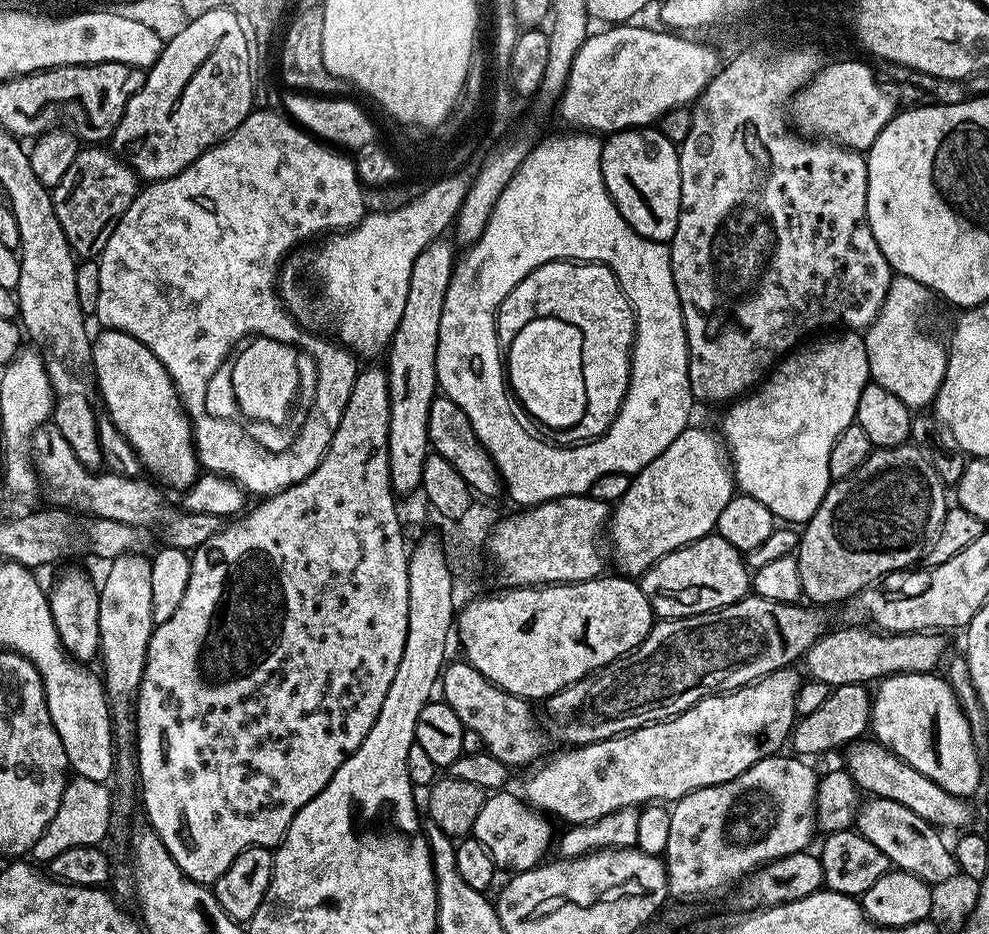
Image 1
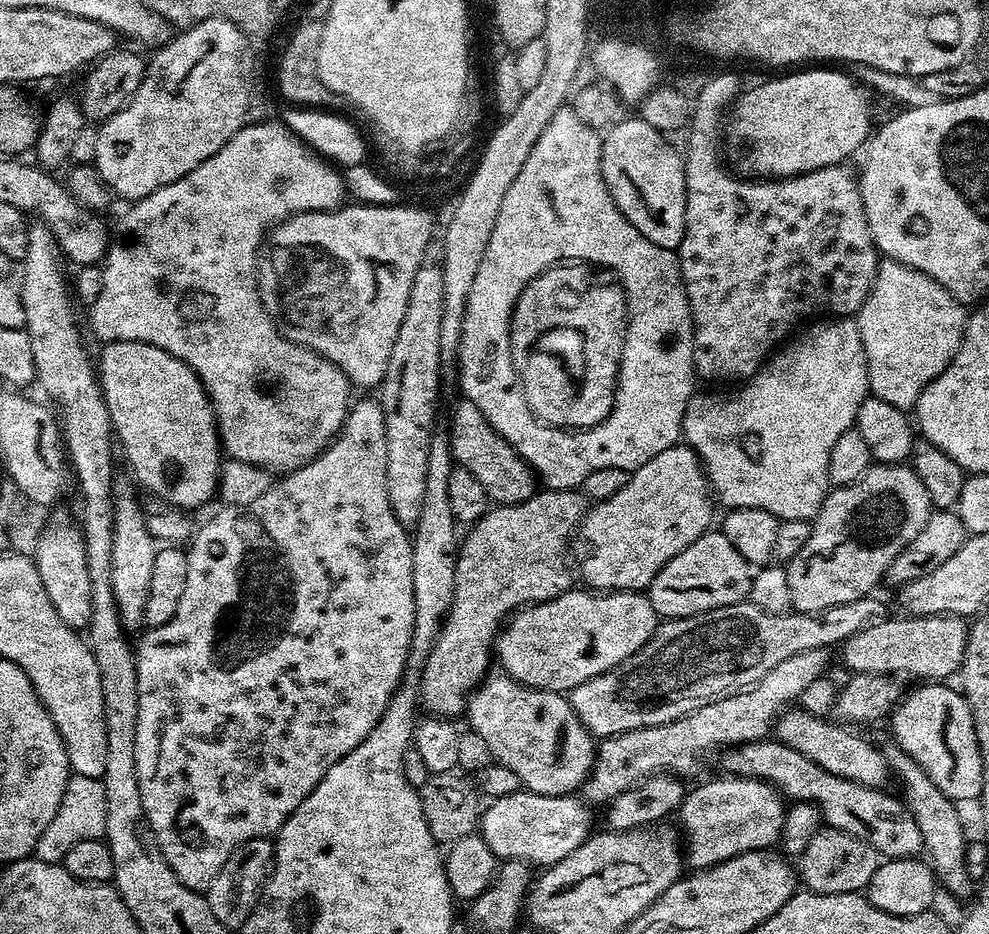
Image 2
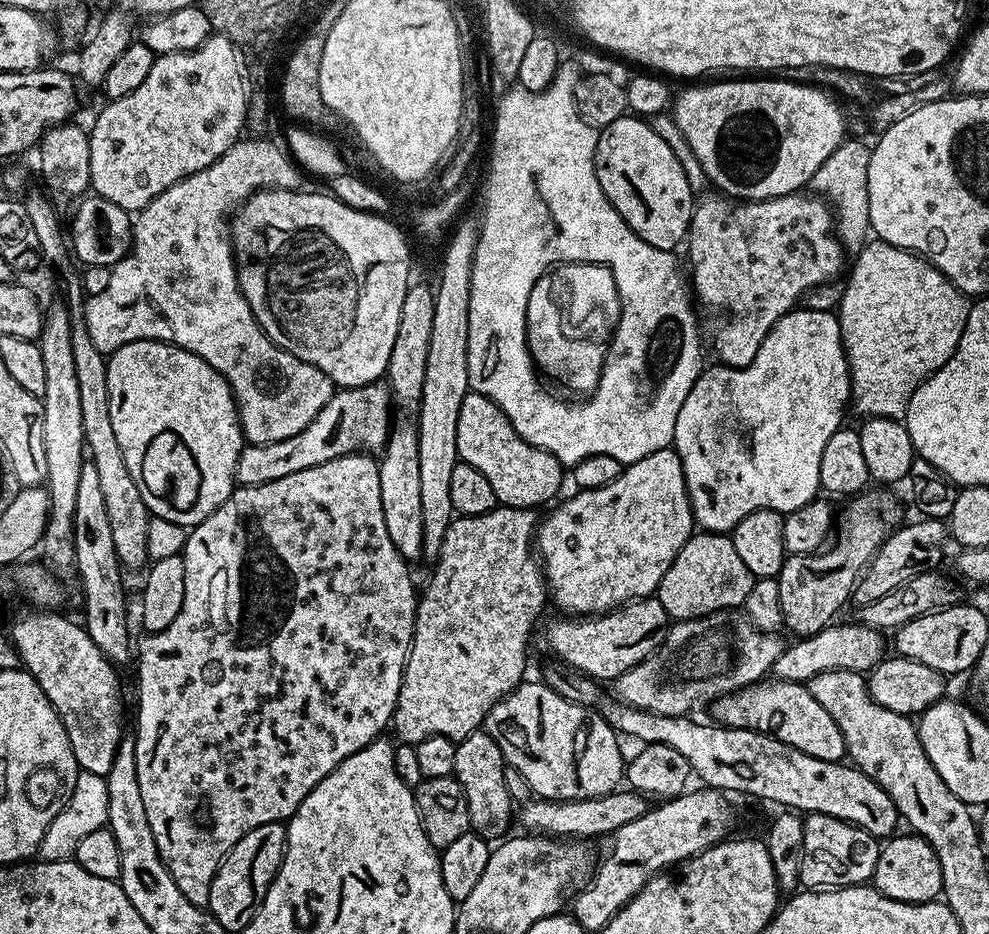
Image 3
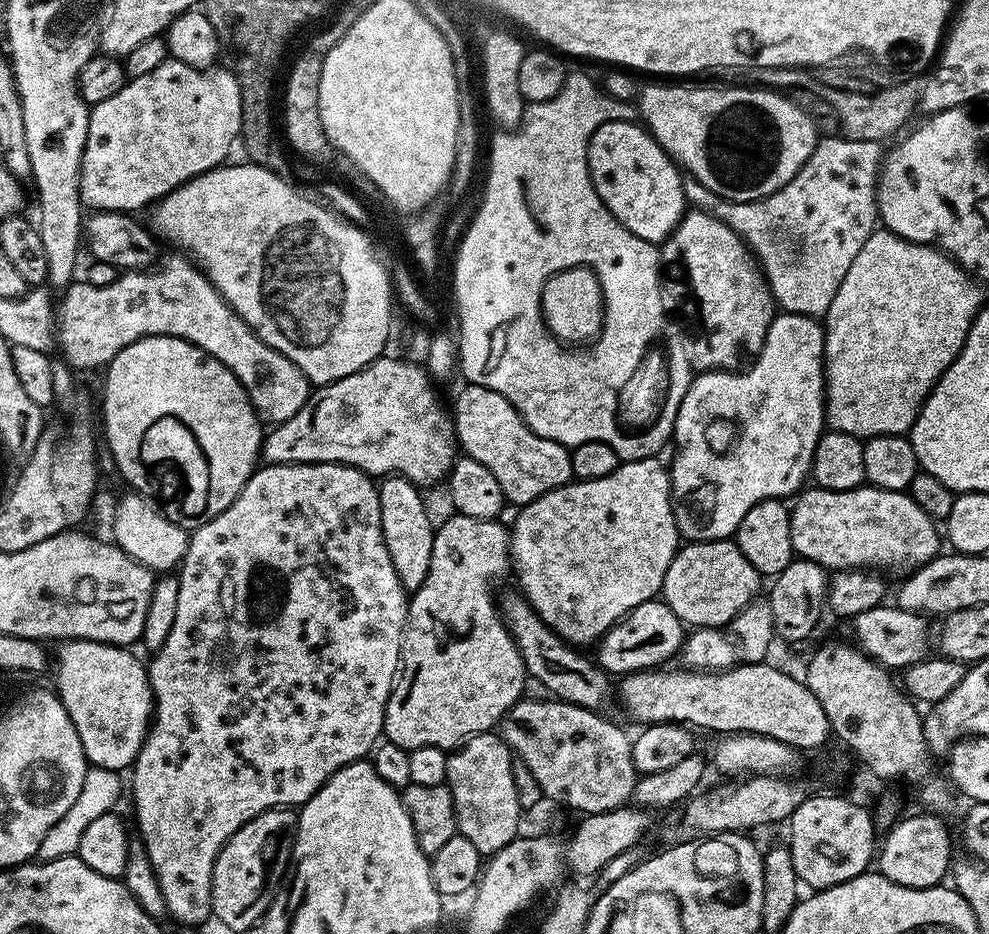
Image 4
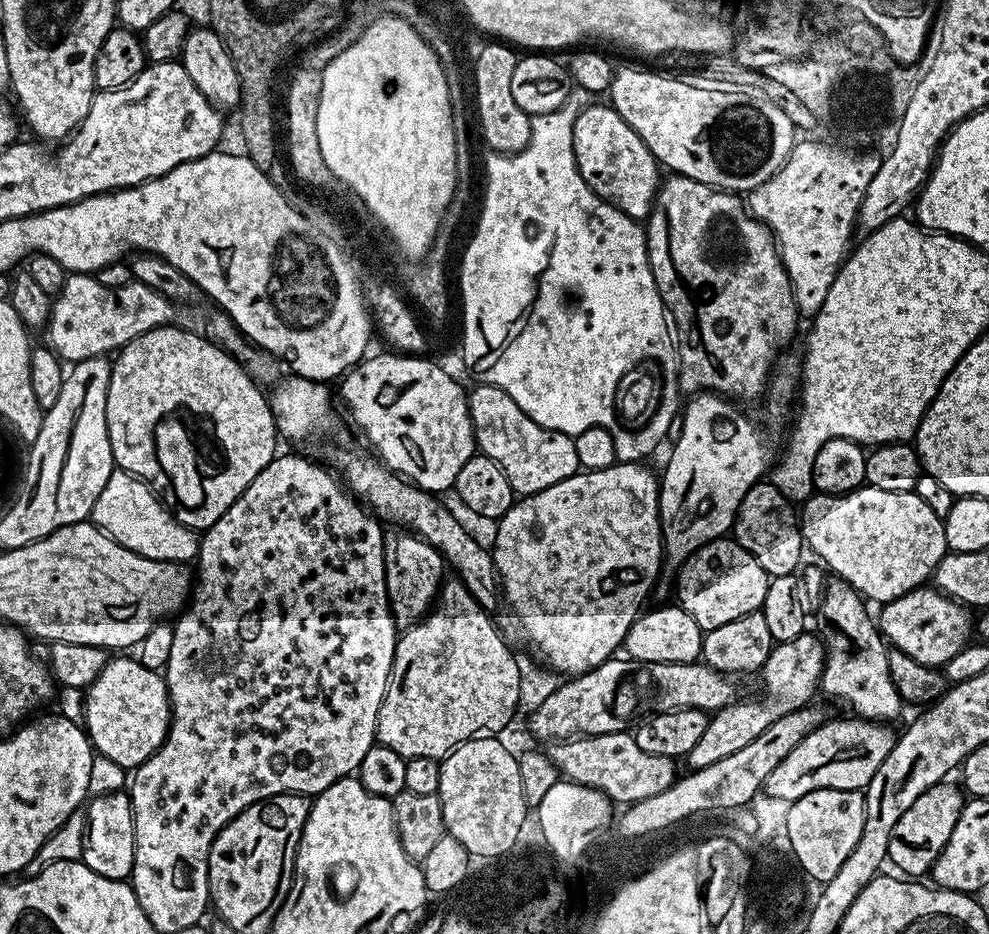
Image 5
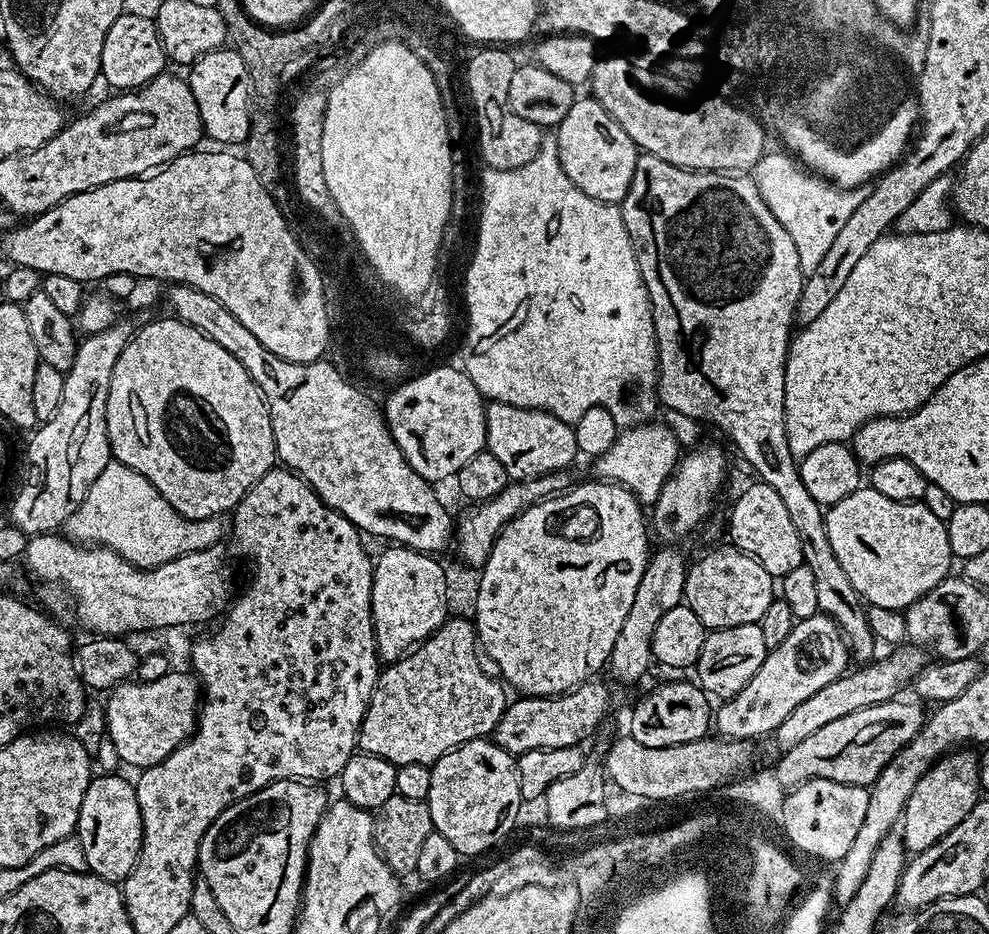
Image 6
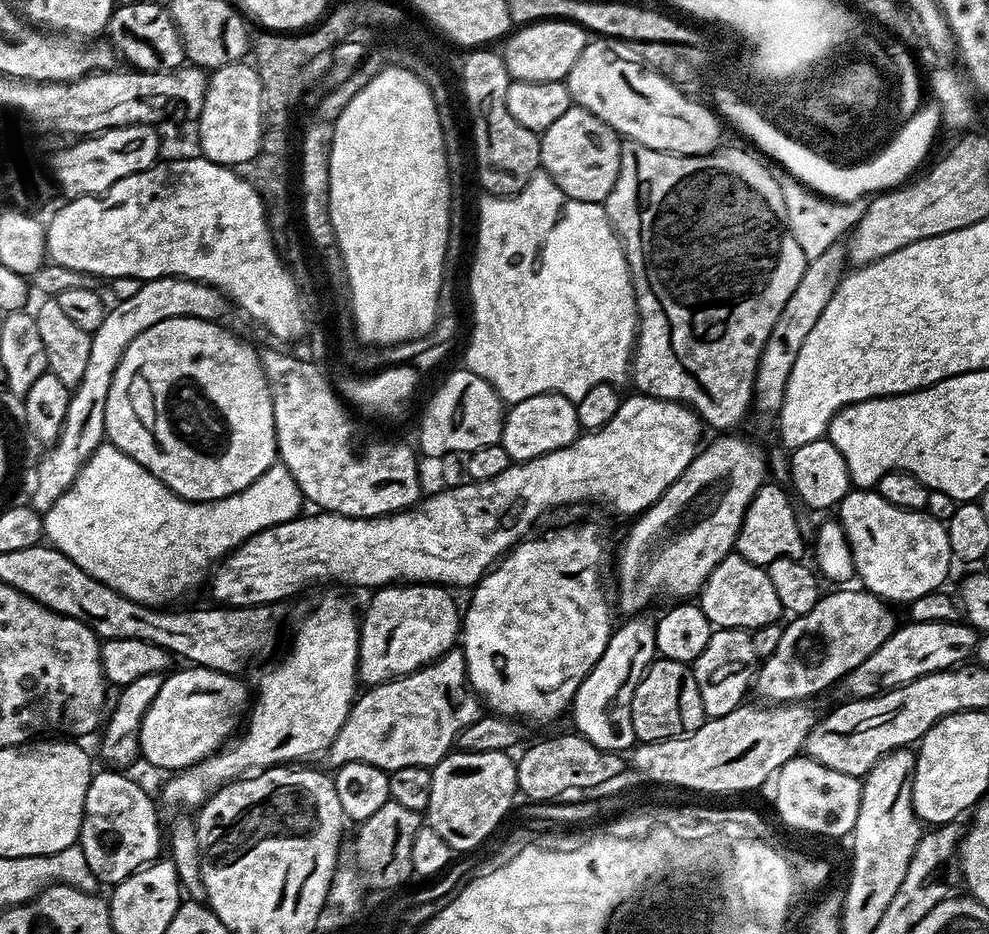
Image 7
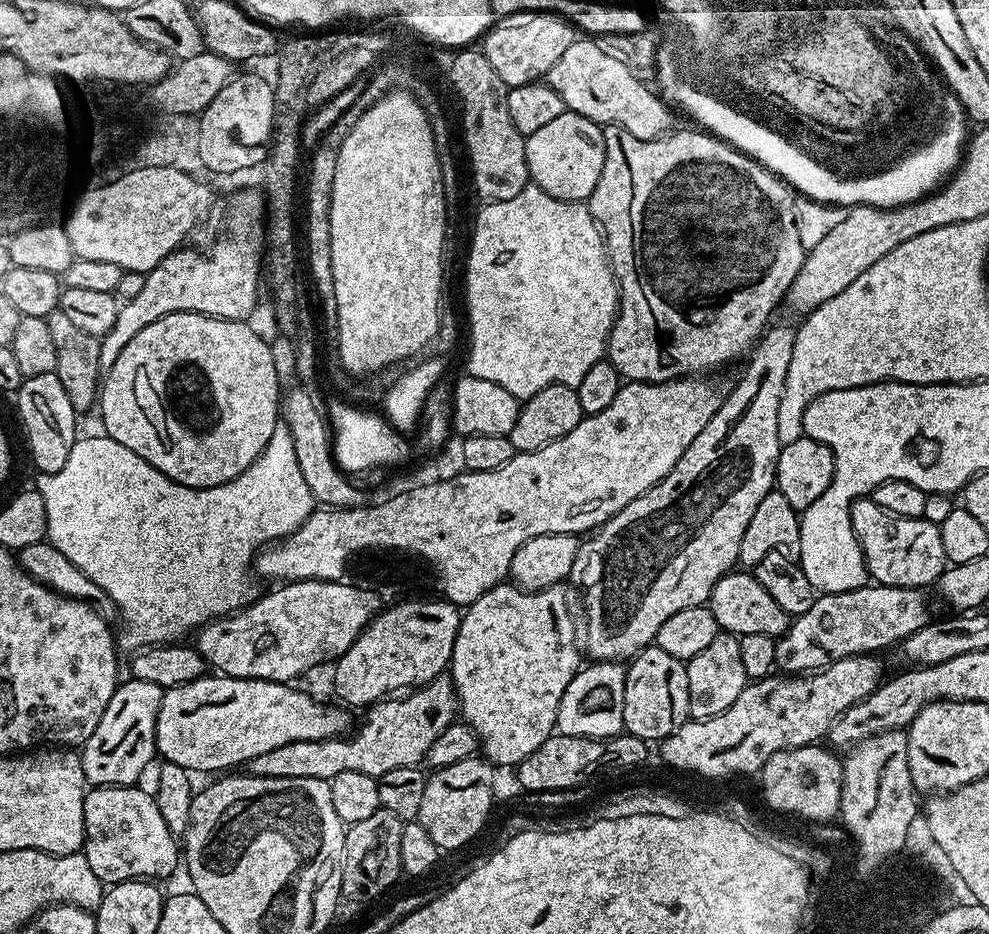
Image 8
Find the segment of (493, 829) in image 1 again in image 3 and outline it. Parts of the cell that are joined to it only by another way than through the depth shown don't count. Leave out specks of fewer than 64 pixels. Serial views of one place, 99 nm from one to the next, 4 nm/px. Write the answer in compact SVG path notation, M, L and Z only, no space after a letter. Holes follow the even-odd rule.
M631 790L607 792L605 796L595 796L585 800L558 801L536 798L533 801L533 804L525 803L523 805L525 808L521 812L519 809L518 820L521 820L528 827L525 829L531 830L533 833L547 834L557 838L589 838L588 836L604 836L604 838L608 838L611 837L613 832L617 832L622 826L626 826L626 822L634 822L634 818L642 818L642 814L646 814L650 807L649 797L645 793Z

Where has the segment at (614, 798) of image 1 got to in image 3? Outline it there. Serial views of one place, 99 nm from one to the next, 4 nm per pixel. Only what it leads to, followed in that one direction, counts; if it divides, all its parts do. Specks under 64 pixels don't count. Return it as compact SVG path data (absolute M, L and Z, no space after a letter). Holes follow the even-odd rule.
M833 622L822 630L818 630L813 636L793 639L784 647L782 654L774 662L771 675L777 680L789 680L795 684L807 685L809 680L818 674L826 674L835 668L850 670L867 674L873 666L885 659L884 640L877 629L859 622L852 624L840 624Z

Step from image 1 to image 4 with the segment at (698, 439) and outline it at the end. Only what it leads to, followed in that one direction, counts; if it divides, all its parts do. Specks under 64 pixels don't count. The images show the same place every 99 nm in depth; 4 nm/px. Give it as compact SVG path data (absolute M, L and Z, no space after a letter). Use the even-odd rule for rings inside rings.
M647 456L644 460L629 460L621 463L606 478L594 478L593 480L577 480L564 484L560 488L550 490L534 502L523 505L519 509L516 521L510 524L510 568L516 572L516 580L519 591L527 600L530 607L539 614L546 626L553 628L562 639L567 640L573 646L595 645L604 633L609 632L617 622L624 619L630 610L634 610L642 602L653 599L663 589L666 570L670 570L670 562L675 558L682 544L682 537L678 526L674 522L674 510L672 509L672 478L669 469L656 456Z

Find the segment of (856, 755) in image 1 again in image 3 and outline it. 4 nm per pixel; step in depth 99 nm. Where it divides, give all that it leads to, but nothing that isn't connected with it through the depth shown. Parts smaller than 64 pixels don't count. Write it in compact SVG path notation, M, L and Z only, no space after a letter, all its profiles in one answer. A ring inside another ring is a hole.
M775 678L757 680L736 692L717 697L711 701L711 708L711 719L725 728L749 728L751 732L773 736L778 742L786 742L786 746L794 746L794 750L802 750L802 754L810 754L810 758L845 759L844 739L842 730L838 730L838 722L826 714L818 698L814 698L803 684Z

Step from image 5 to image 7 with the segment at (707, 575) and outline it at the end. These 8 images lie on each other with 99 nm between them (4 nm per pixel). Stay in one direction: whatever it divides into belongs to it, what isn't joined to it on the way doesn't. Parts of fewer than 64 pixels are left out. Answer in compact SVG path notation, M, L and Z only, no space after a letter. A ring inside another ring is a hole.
M739 554L722 558L706 578L698 593L698 603L706 618L716 628L755 630L775 624L782 616L778 594L768 577L767 567L750 562Z

